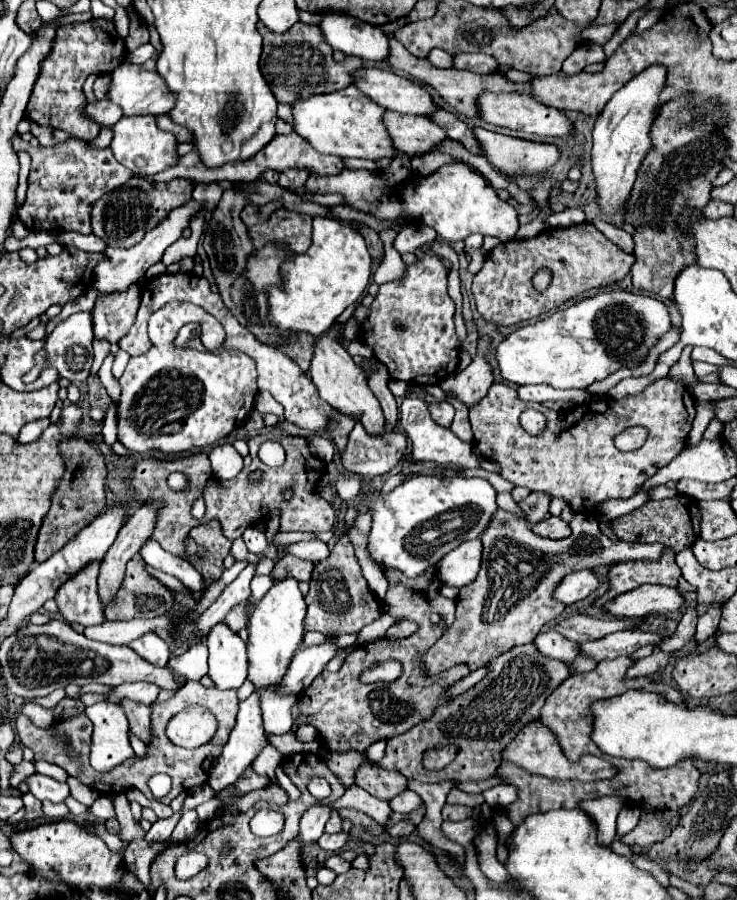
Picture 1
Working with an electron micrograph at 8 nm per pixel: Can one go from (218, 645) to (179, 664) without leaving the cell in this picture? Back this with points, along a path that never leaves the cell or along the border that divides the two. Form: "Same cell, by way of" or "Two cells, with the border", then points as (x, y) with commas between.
Two cells, with the border (204, 641), (207, 644), (207, 647), (209, 648), (208, 674)

